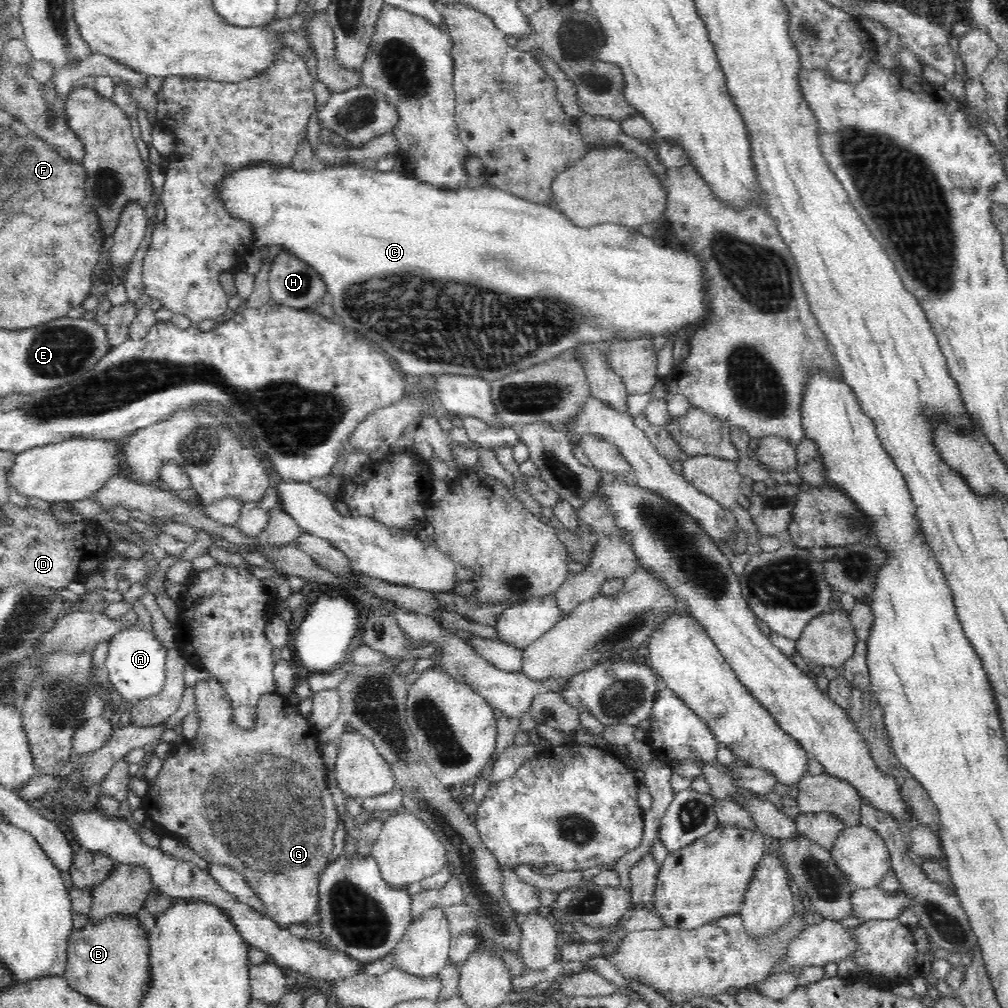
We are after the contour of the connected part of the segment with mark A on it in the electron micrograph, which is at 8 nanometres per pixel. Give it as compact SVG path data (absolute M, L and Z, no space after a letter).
M140 625L131 626L115 634L109 645L105 668L109 682L120 692L125 703L138 704L143 698L157 695L163 689L169 650L158 642L155 634L142 630Z

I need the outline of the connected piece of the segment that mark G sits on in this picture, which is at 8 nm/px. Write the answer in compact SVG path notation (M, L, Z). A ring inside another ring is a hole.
M208 677L195 684L196 710L200 720L197 735L193 738L194 752L178 752L178 744L171 757L163 762L163 767L143 798L143 808L146 812L147 822L164 826L172 837L182 840L185 838L188 846L197 852L202 859L210 865L219 864L233 868L248 881L248 885L254 889L259 900L267 909L267 914L281 927L287 928L291 924L303 923L315 920L319 912L319 878L328 866L328 859L332 855L334 830L338 826L338 811L332 799L332 793L328 789L326 766L324 765L320 743L317 740L317 729L310 725L309 719L302 716L300 708L294 707L288 698L278 692L262 694L258 699L258 722L250 729L240 727L234 719L234 710L231 700L227 696L223 684L214 677Z

